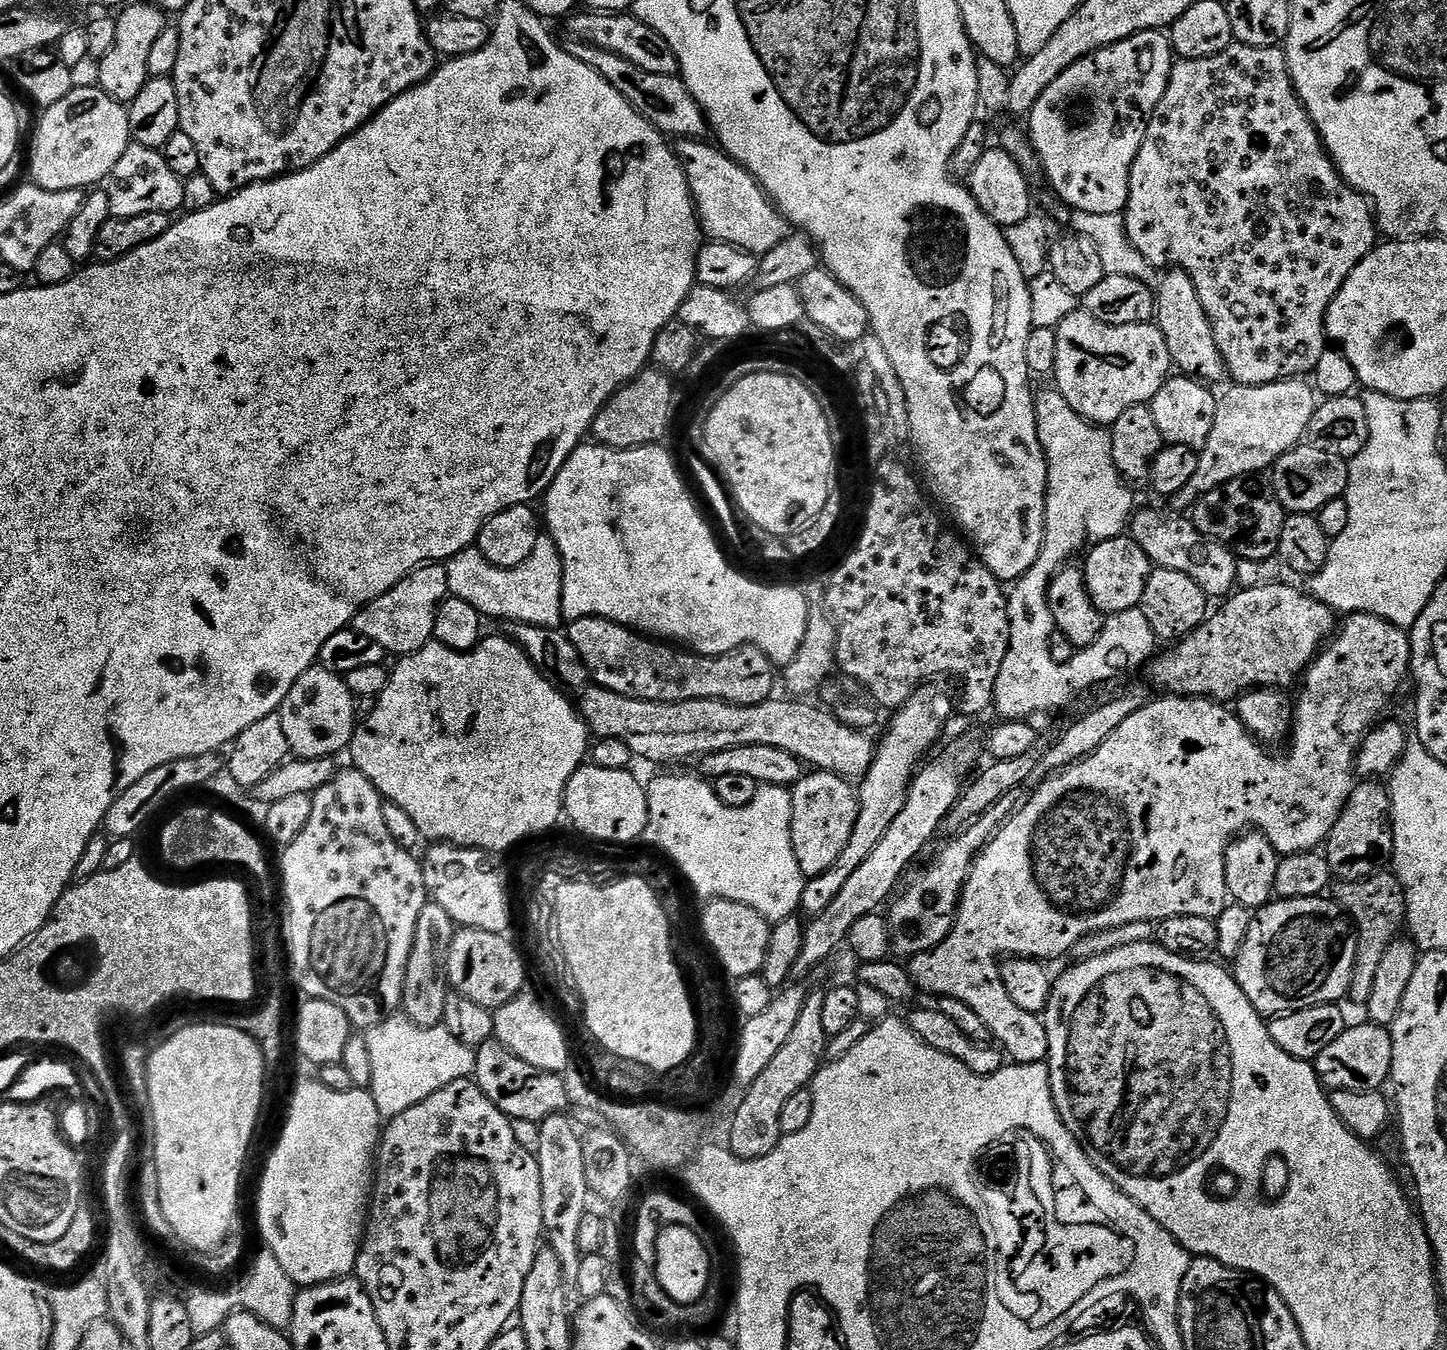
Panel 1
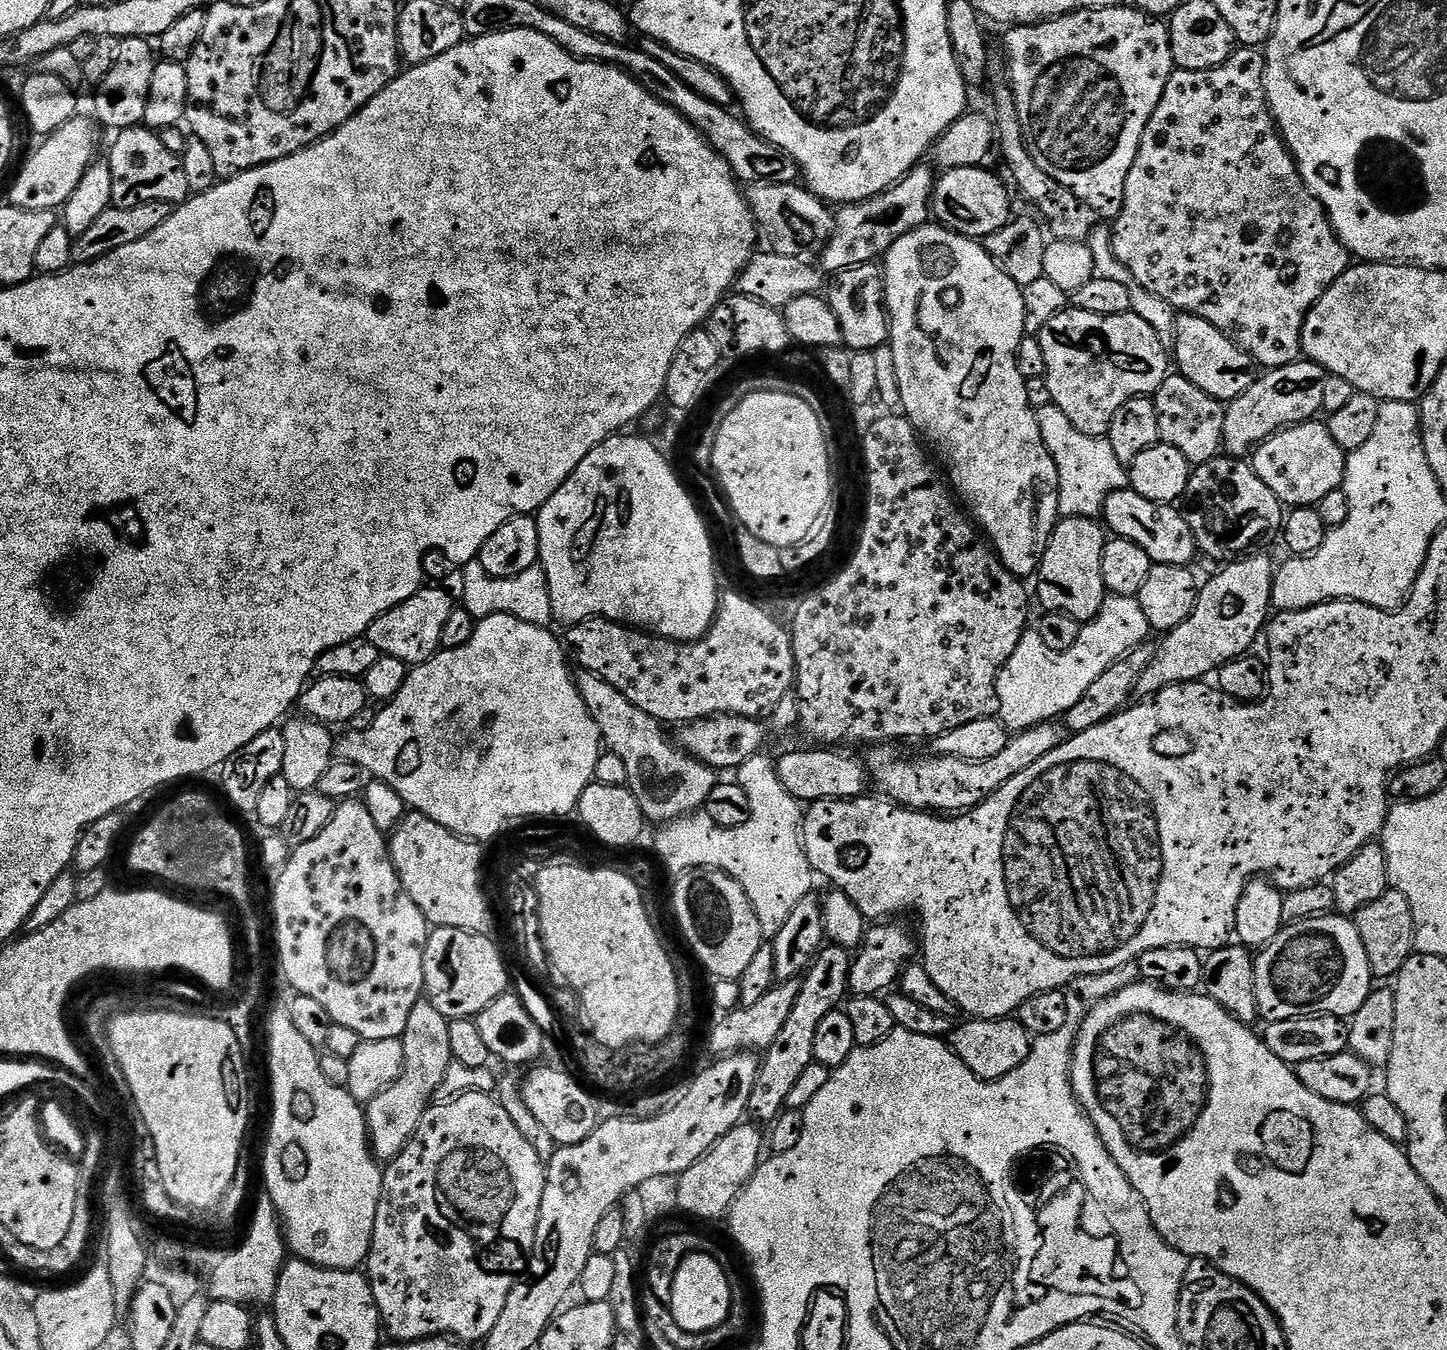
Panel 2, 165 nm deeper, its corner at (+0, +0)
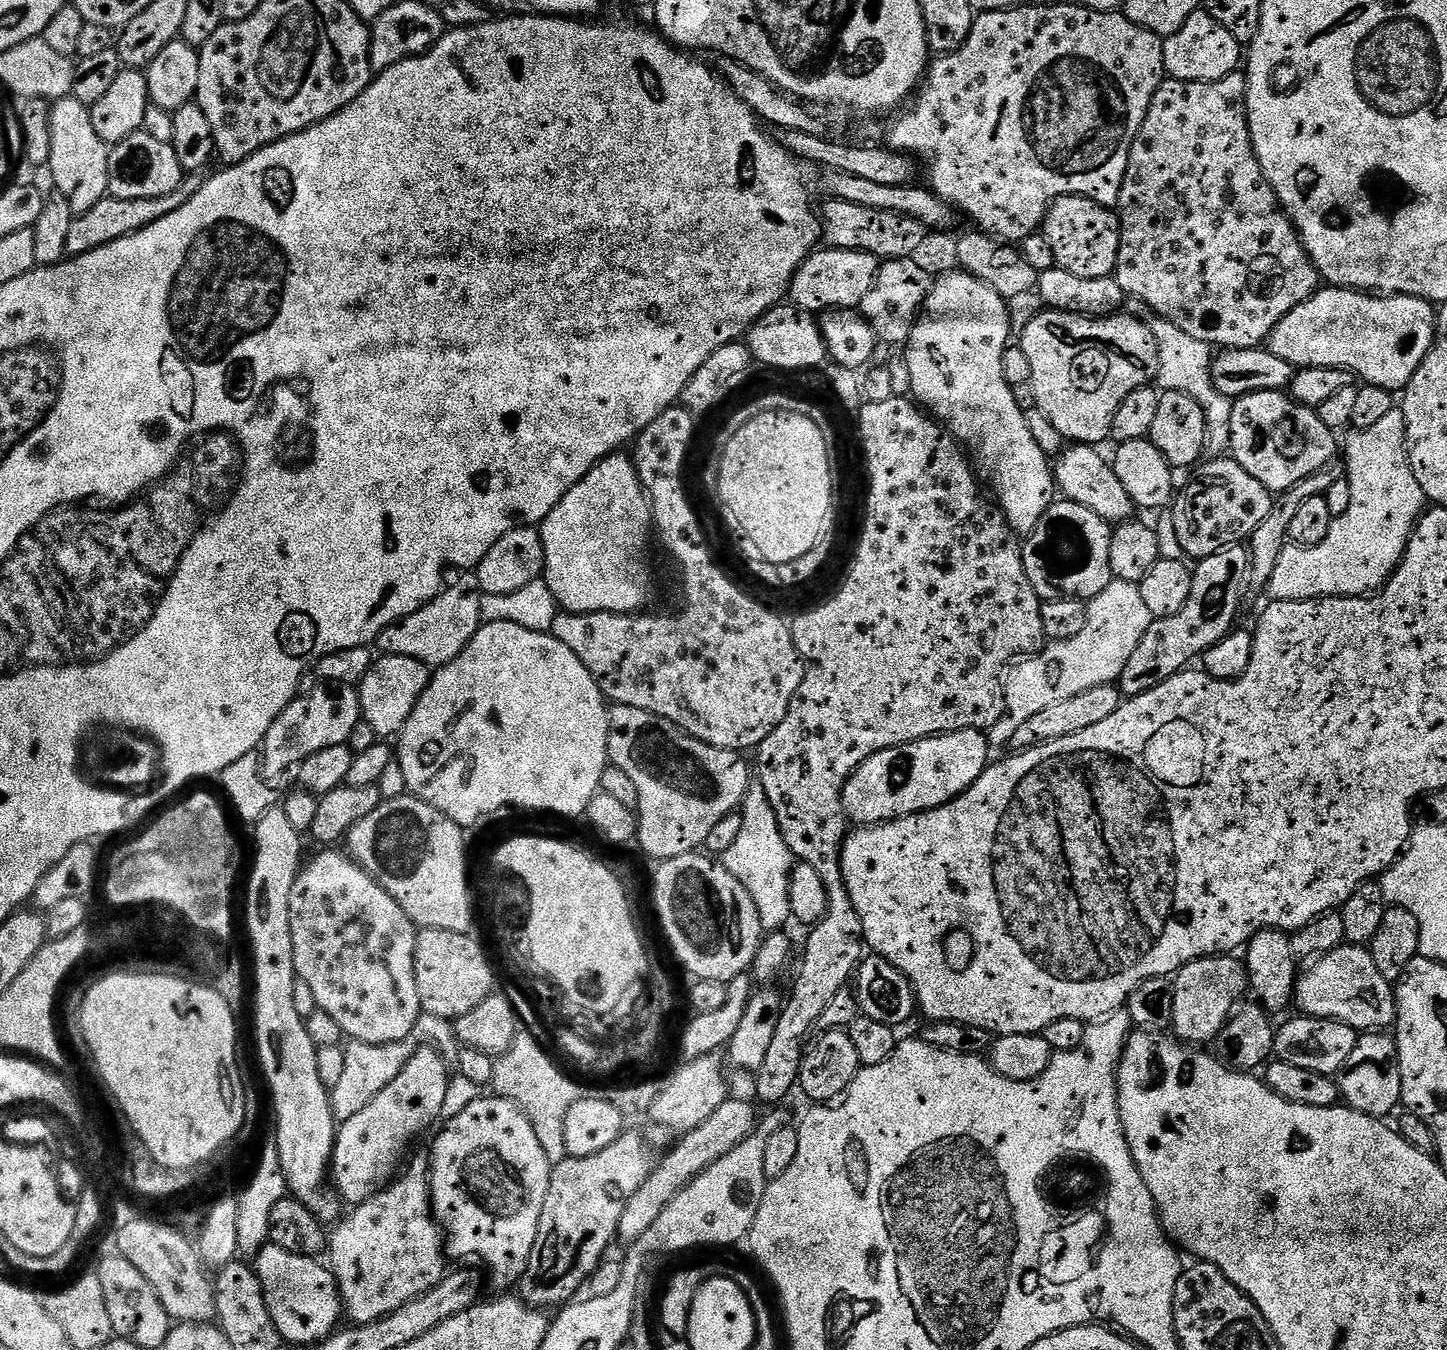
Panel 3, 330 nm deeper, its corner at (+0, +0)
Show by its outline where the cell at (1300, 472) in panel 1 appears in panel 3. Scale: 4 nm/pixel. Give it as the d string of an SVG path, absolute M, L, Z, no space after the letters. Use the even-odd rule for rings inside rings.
M1283 391L1251 392L1248 396L1239 397L1232 406L1228 439L1231 459L1236 460L1238 466L1242 466L1242 470L1254 474L1254 478L1258 478L1258 482L1262 482L1262 486L1266 486L1273 494L1288 491L1298 482L1302 482L1302 478L1333 463L1336 440L1332 436L1335 436L1333 429L1324 425L1317 409L1298 403Z

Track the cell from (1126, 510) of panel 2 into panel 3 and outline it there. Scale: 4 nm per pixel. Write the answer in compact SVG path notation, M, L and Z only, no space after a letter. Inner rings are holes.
M1076 442L1065 447L1055 457L1054 479L1059 495L1094 510L1098 518L1113 526L1123 524L1125 520L1133 519L1132 499L1126 494L1126 490L1122 490L1122 482L1118 482L1118 474L1114 474L1111 463L1107 459L1103 460L1096 452L1099 451L1093 445Z

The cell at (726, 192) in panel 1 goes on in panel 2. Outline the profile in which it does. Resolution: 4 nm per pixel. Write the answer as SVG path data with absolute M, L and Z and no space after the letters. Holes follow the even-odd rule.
M749 184L746 199L756 221L756 230L767 251L803 257L804 252L819 250L830 238L834 212L825 201L809 192L807 187L794 184Z

